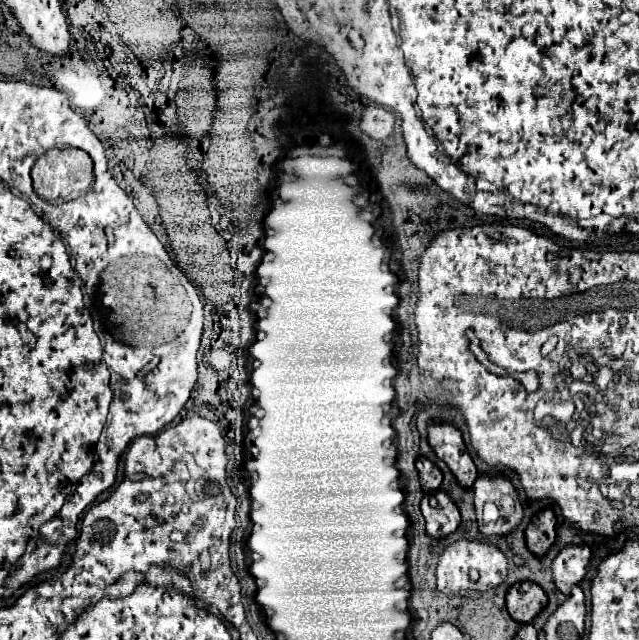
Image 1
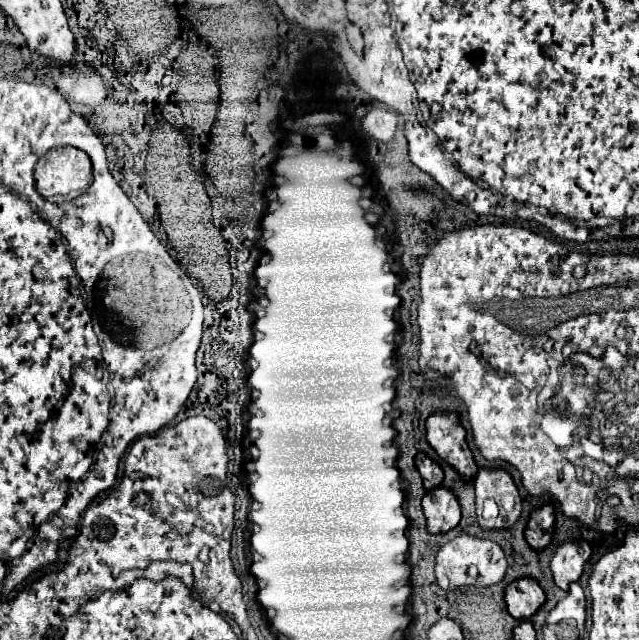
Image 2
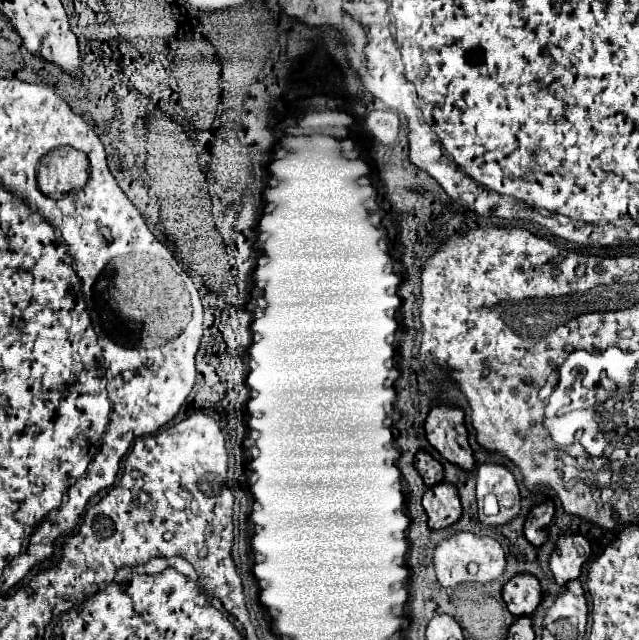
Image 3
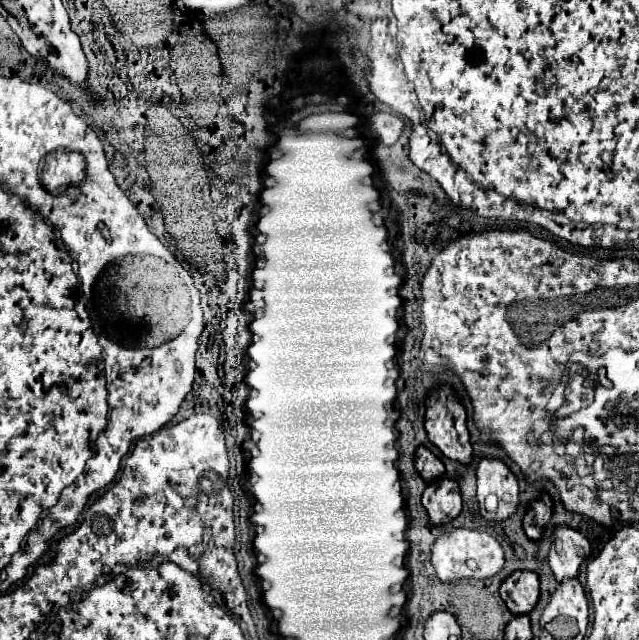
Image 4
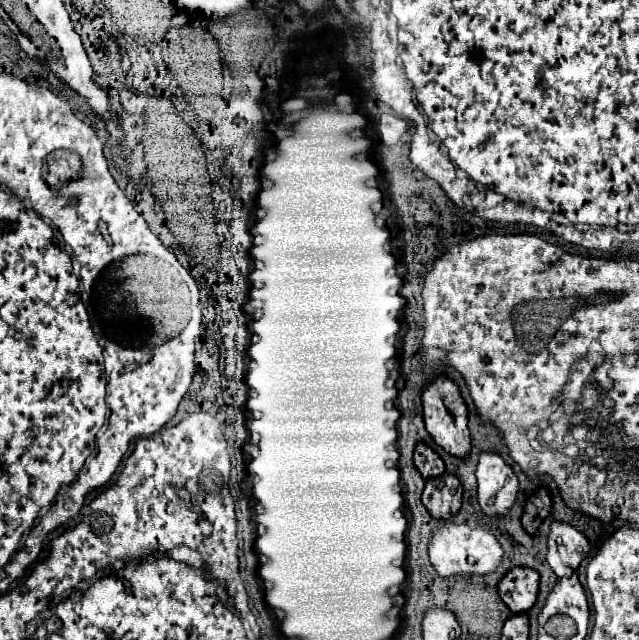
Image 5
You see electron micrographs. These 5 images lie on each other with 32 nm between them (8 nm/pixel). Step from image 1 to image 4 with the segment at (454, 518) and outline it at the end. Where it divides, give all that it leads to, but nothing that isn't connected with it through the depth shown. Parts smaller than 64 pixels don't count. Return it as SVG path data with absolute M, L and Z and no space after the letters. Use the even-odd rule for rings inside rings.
M448 476L432 480L422 494L422 506L426 508L432 524L446 524L456 518L462 510L458 480Z

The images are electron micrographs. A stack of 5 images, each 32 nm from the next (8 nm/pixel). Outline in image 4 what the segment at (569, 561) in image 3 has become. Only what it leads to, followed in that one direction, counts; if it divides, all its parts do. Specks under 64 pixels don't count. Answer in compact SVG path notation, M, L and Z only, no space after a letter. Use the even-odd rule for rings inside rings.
M554 526L552 548L548 554L548 564L560 582L562 578L578 576L578 568L584 558L590 556L590 542L584 534L570 526Z

